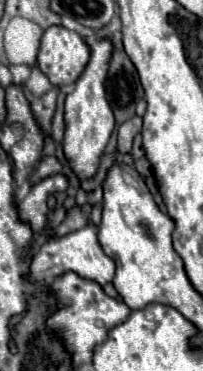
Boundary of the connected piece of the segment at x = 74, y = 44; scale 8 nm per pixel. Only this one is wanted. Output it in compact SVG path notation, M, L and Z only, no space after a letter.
M50 26L40 38L36 64L54 86L62 88L78 80L88 58L90 50L82 36L64 26Z

